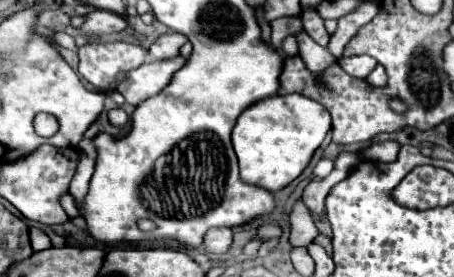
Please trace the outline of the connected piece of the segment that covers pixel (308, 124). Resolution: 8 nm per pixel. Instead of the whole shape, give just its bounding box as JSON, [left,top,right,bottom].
[231,95,331,191]

